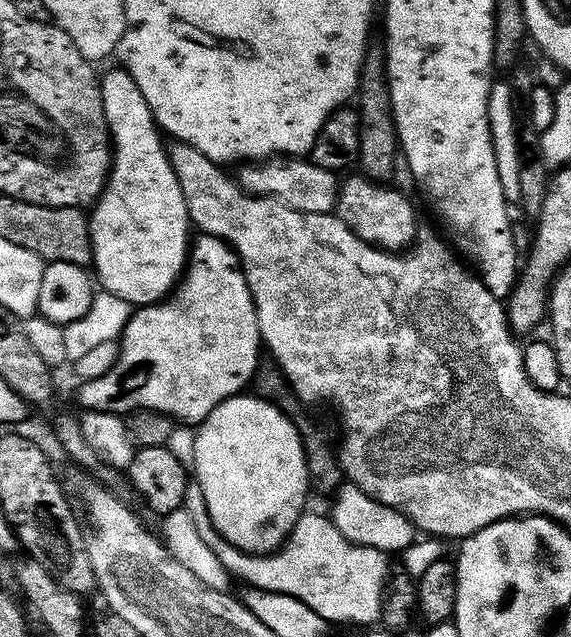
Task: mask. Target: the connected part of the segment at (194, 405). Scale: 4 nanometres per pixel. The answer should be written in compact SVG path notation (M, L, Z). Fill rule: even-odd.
M199 233L190 242L183 275L169 296L151 305L138 306L125 323L117 342L119 354L111 369L99 378L84 380L79 385L79 401L84 410L126 415L136 409L148 409L195 427L211 414L213 407L242 394L260 368L261 342L255 304L234 249L220 237Z

